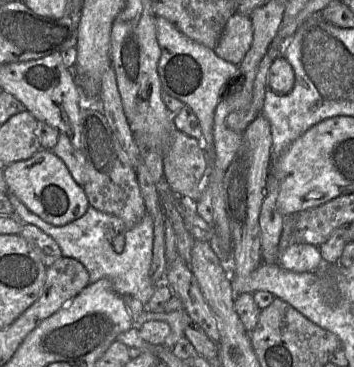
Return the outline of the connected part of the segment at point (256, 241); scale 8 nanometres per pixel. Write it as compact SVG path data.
M260 113L243 131L241 144L222 180L223 199L233 241L229 269L236 276L248 276L263 263L259 215L265 198L265 187L271 165L272 135L270 123Z

